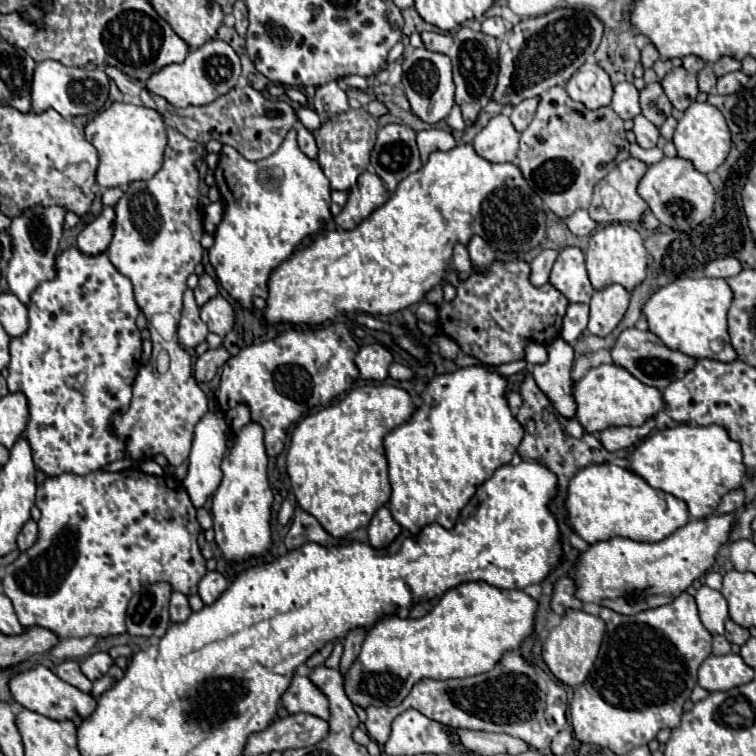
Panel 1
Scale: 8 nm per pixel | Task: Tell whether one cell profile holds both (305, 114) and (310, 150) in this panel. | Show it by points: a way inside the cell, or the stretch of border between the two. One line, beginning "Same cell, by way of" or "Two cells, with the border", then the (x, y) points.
Two cells, with the border (299, 124), (305, 126), (305, 128), (307, 128), (309, 132), (314, 133)

